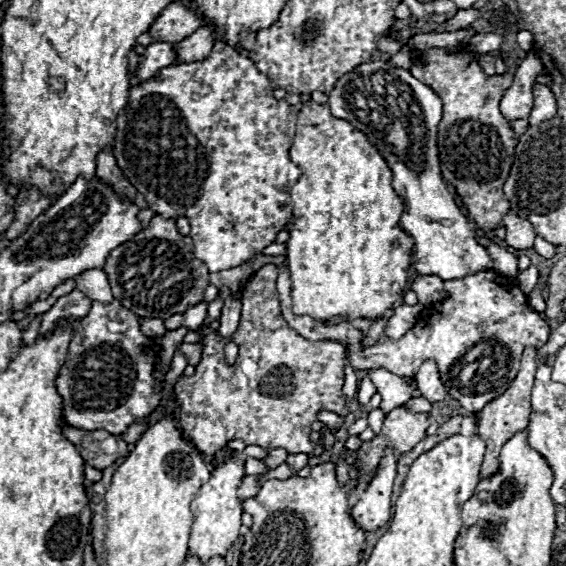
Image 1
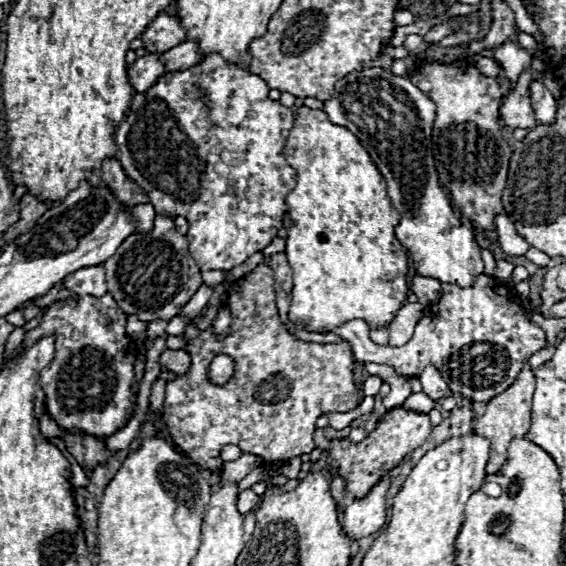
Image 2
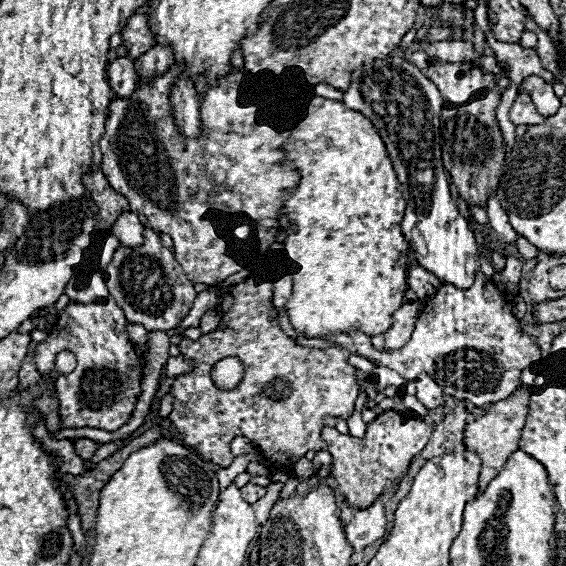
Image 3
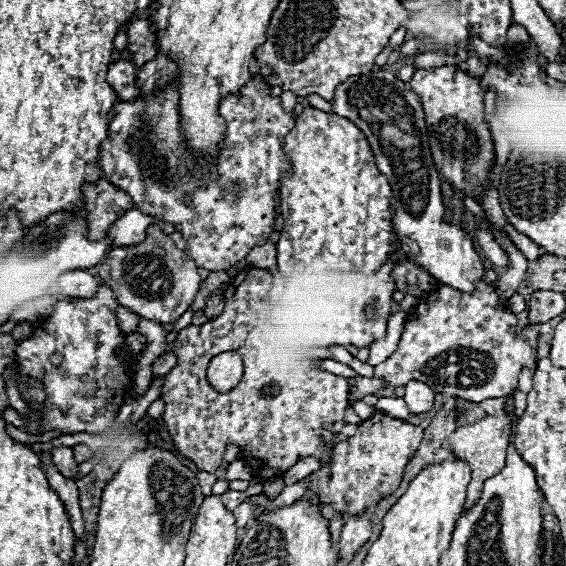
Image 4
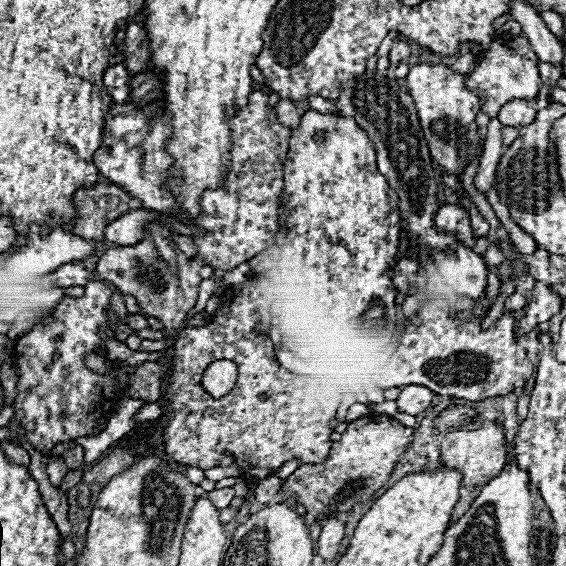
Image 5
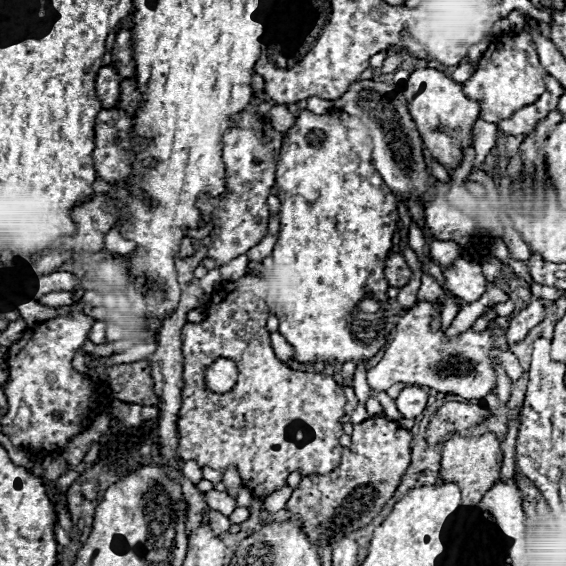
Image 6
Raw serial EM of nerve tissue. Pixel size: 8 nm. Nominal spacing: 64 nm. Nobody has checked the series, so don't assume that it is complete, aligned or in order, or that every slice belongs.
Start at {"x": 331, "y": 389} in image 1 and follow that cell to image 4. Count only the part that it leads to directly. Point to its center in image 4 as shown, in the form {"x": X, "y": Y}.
{"x": 276, "y": 414}

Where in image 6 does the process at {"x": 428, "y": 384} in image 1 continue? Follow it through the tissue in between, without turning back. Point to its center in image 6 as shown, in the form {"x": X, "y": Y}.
{"x": 412, "y": 402}

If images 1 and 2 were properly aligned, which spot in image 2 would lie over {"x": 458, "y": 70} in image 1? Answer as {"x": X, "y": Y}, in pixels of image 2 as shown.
{"x": 458, "y": 72}

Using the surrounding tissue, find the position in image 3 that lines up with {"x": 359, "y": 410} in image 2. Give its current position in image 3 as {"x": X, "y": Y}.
{"x": 362, "y": 410}

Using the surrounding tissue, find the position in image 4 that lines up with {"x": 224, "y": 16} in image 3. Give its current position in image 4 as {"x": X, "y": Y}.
{"x": 242, "y": 17}

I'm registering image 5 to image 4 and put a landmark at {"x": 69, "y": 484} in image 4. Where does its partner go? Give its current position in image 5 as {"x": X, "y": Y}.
{"x": 63, "y": 493}

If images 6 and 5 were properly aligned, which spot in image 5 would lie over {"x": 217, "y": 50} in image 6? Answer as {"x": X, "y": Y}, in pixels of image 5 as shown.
{"x": 218, "y": 50}

